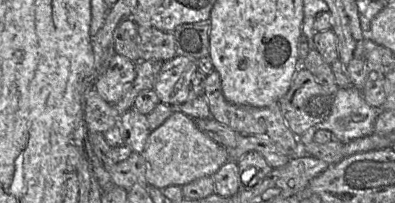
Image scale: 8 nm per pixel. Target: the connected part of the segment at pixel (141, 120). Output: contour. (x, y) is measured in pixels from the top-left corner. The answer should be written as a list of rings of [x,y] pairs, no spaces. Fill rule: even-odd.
[[[132,107],[119,116],[118,123],[121,127],[123,144],[129,146],[133,152],[142,153],[151,131],[147,116]]]

